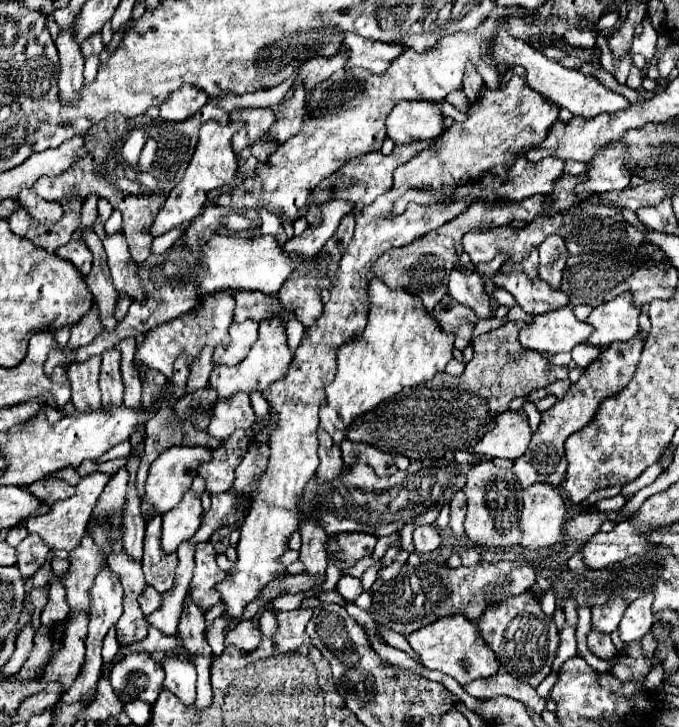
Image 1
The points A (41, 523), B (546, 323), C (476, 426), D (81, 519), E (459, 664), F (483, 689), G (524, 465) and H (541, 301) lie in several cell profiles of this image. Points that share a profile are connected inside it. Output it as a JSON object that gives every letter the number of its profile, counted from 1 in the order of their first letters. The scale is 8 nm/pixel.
{"A":1,"B":2,"C":3,"D":1,"E":4,"F":5,"G":6,"H":7}

